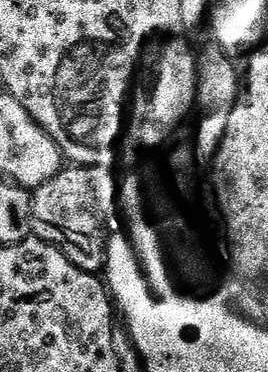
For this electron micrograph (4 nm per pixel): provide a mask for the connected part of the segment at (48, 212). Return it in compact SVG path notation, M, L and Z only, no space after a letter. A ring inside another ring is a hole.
M69 165L32 194L32 234L58 247L87 274L99 275L108 256L108 235L112 214L118 210L118 178L106 166ZM69 169L69 170L68 170Z

